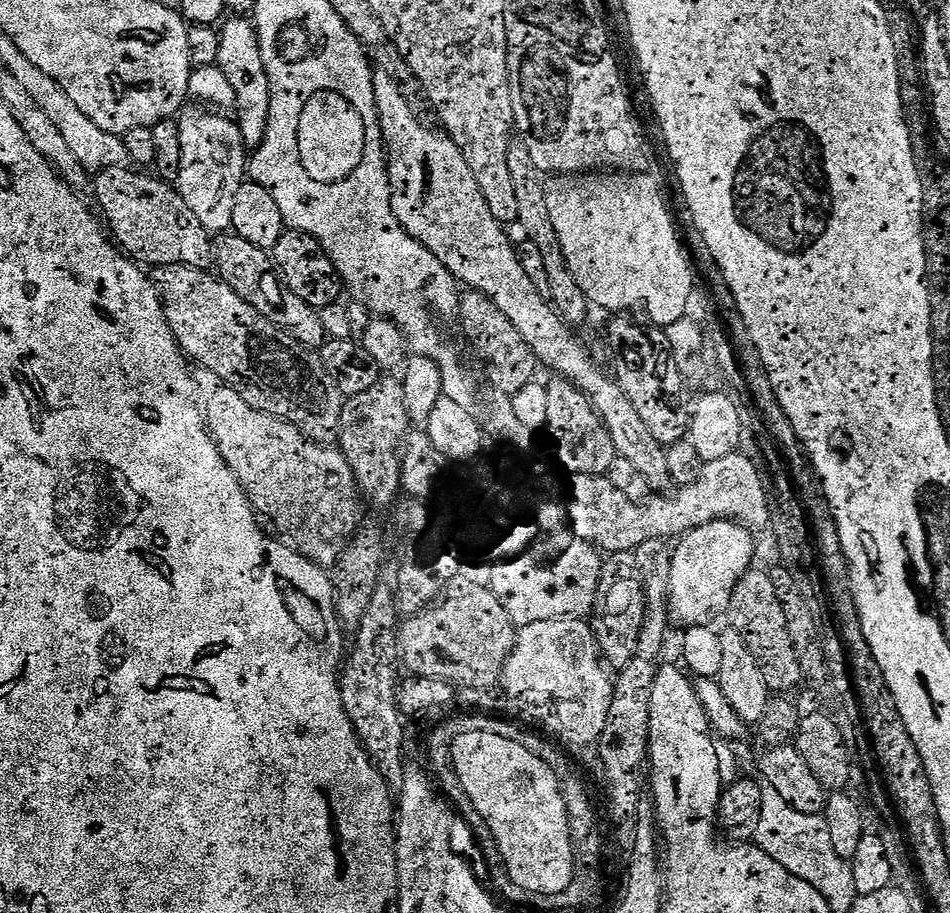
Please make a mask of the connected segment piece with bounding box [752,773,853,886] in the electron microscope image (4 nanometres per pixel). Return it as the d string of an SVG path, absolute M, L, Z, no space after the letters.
M757 773L754 778L762 790L762 814L759 815L758 829L755 831L753 841L757 848L772 857L772 852L796 852L796 868L808 868L808 878L803 880L812 886L816 884L848 884L848 878L853 878L851 865L835 854L831 845L830 828L827 826L823 815L804 814L794 809L786 798L783 798L765 775Z

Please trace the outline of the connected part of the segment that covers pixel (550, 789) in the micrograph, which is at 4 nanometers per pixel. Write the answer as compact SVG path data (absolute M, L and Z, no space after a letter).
M474 733L458 737L450 749L450 765L474 810L486 820L504 859L507 879L519 891L533 891L554 897L570 885L575 874L575 850L571 846L570 822L558 778L546 762L525 747L497 734Z

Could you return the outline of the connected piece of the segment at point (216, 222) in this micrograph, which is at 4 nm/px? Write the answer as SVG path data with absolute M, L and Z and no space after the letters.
M179 117L180 170L176 189L189 210L210 234L222 234L232 228L238 190L248 174L248 149L241 128L231 117Z

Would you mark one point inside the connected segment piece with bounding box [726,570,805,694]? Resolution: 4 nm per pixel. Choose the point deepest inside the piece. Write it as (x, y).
(756, 611)

